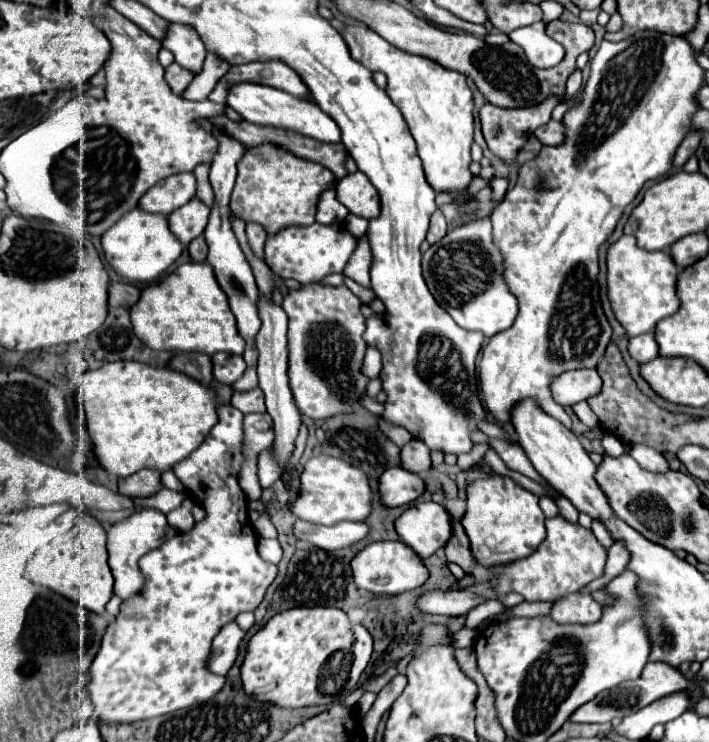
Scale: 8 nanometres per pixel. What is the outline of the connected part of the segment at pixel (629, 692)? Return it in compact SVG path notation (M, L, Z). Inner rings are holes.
M647 663L641 677L635 681L625 681L609 691L601 691L595 699L591 699L589 703L581 705L571 717L569 721L573 723L609 723L615 717L625 717L627 713L635 713L641 707L649 705L655 699L661 699L663 695L675 693L675 691L683 691L689 689L691 683L687 681L685 675L681 675L675 667L667 665L667 663Z

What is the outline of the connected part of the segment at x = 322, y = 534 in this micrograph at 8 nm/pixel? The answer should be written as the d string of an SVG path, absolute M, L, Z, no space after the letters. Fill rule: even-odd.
M297 521L295 527L295 537L299 541L311 543L319 549L327 549L327 551L335 551L335 549L343 549L349 547L353 543L357 543L359 539L363 539L367 535L367 525L365 523L339 523L339 525L315 525L315 523L305 523L305 521Z

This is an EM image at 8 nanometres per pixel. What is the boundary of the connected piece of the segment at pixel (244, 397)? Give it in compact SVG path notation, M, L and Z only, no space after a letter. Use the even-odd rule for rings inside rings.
M257 387L257 389L251 389L251 391L233 391L233 397L231 397L231 405L235 409L239 409L241 413L263 413L265 411L265 405L263 405L263 391Z

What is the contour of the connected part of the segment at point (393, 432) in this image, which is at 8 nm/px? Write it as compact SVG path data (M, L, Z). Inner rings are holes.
M379 419L379 429L381 429L381 431L383 431L395 445L399 445L399 447L403 447L407 441L413 439L403 427L399 427L399 425L391 425L391 423L387 423L385 419Z

